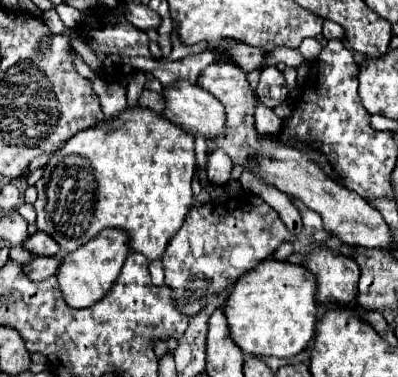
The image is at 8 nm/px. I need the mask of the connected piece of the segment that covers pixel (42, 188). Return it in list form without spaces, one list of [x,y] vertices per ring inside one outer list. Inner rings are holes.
[[[126,109],[110,123],[98,123],[96,127],[76,133],[52,155],[44,167],[44,179],[36,183],[36,191],[40,193],[40,201],[34,203],[38,215],[36,227],[48,233],[64,251],[76,251],[102,229],[122,229],[128,235],[132,251],[146,255],[150,261],[160,259],[194,201],[194,165],[194,137],[150,109]]]

